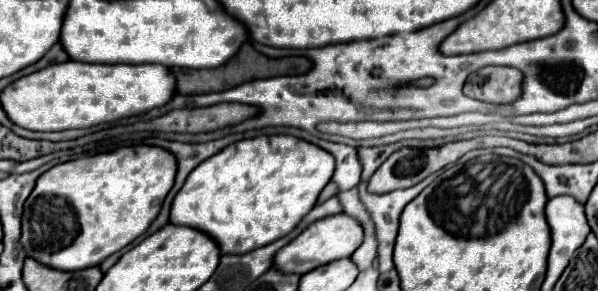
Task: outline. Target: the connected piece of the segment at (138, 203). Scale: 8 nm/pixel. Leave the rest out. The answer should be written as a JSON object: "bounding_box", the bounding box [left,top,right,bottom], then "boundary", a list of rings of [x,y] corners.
{"bounding_box":[20,145,176,271],"boundary":[[[148,145],[122,147],[110,153],[80,157],[54,165],[38,177],[34,191],[24,203],[20,245],[26,257],[32,257],[56,271],[80,271],[100,265],[106,257],[132,243],[150,227],[162,207],[164,197],[174,185],[174,175],[176,159],[172,159],[172,153]]]}

